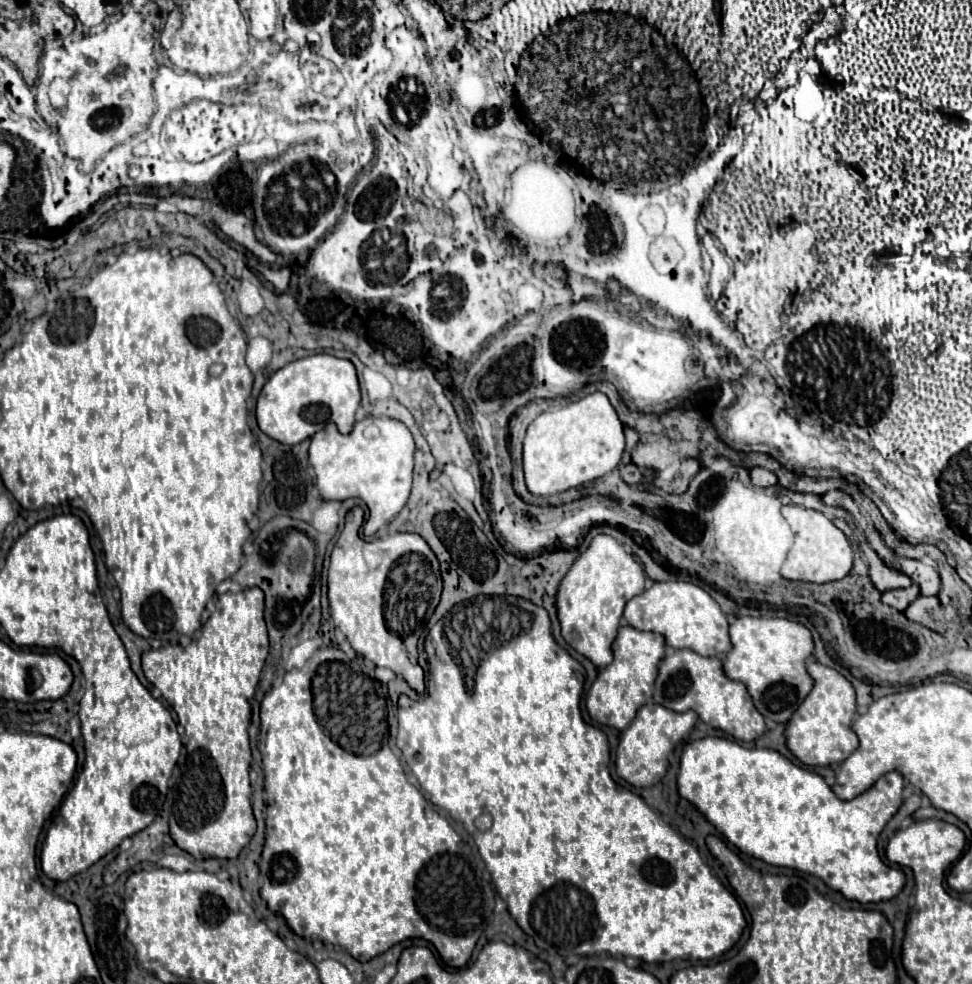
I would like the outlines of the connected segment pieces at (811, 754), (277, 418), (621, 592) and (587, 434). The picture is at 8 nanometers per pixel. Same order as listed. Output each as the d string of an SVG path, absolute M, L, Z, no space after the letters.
M810 660L806 664L806 670L814 678L814 686L810 694L804 698L802 706L794 710L790 722L786 724L786 730L784 730L786 746L806 766L840 764L858 748L858 738L850 730L852 718L856 714L854 688L840 672L816 660Z
M312 354L286 364L270 376L256 402L256 420L264 434L294 446L322 430L326 422L334 422L338 432L348 434L354 427L358 406L360 388L354 364L330 354Z
M606 534L596 536L590 546L574 560L574 566L558 586L558 622L562 638L598 668L612 662L612 642L616 638L624 604L644 592L642 566L624 552L624 548Z
M602 392L540 414L524 438L524 478L536 496L552 496L612 472L624 452L624 426Z

